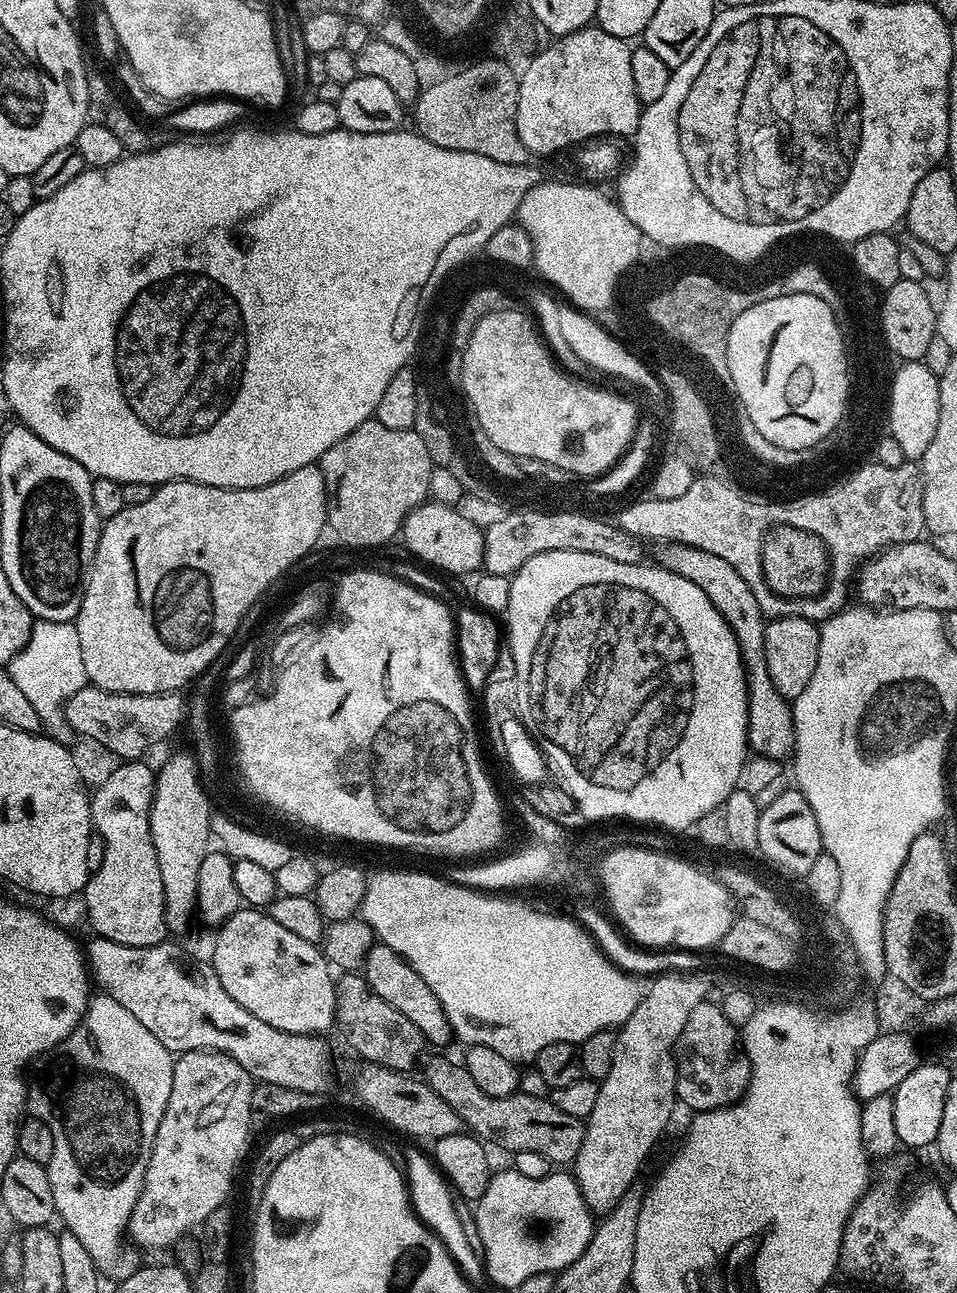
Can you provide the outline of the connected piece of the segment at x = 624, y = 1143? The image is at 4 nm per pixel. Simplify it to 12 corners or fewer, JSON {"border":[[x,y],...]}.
{"border":[[663,973],[616,1032],[574,1161],[589,1212],[678,1108],[676,1043],[724,977]]}

